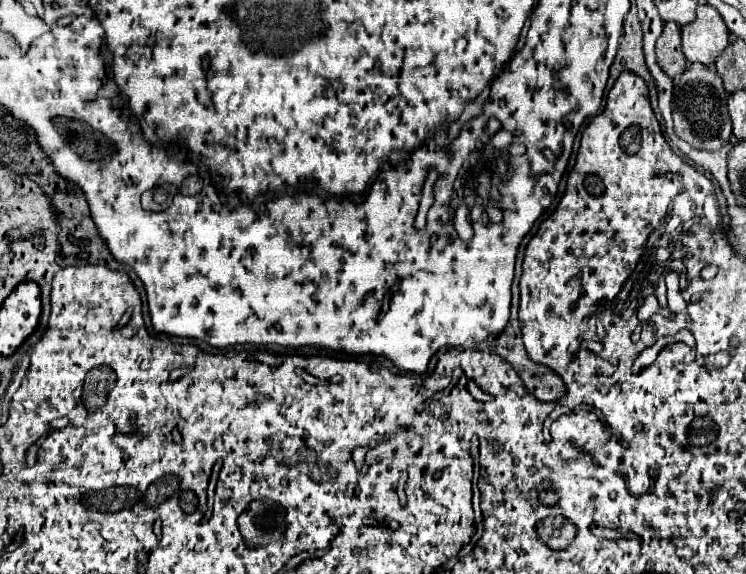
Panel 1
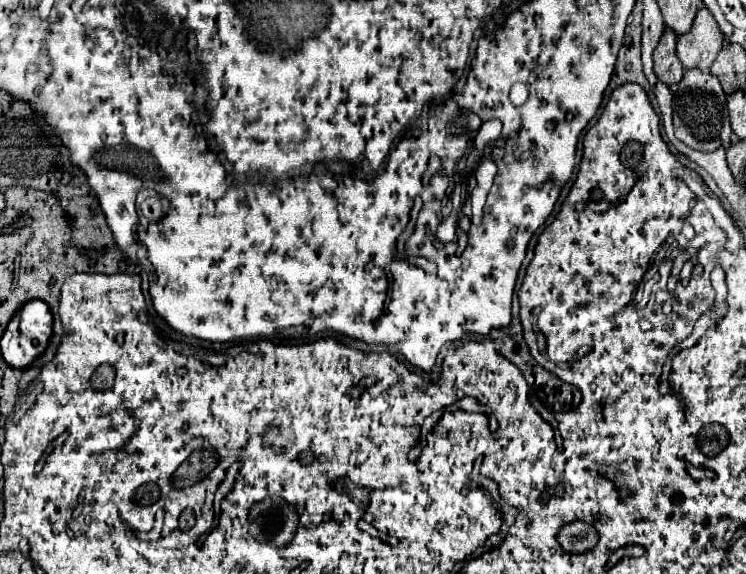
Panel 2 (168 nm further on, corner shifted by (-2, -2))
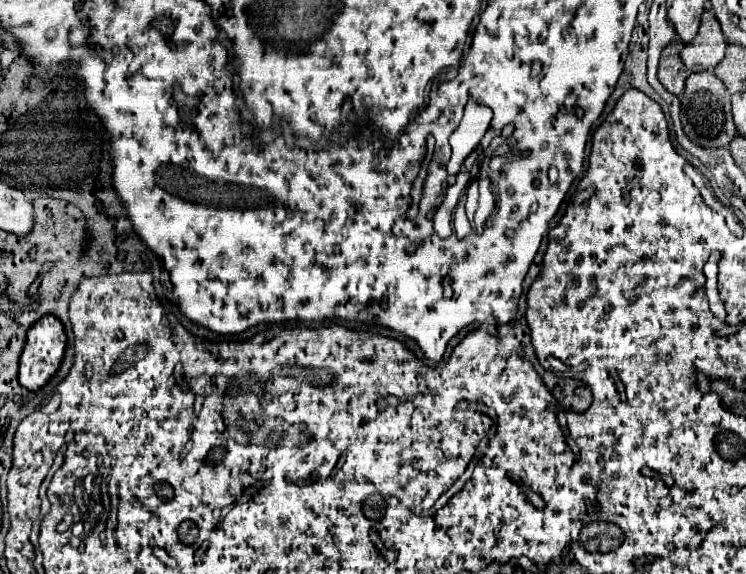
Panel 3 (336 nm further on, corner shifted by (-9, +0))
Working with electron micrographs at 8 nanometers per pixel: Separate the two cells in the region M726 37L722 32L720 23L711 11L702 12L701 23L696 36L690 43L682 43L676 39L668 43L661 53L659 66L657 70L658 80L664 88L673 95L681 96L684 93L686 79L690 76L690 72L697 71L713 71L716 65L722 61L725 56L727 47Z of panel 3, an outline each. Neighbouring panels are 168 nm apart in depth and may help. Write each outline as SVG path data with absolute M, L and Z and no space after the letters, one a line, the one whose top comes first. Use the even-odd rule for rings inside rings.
M704 10L696 36L684 44L680 57L690 72L713 71L724 58L727 44L716 16Z
M678 39L668 43L661 53L657 70L660 84L679 97L684 93L686 79L690 76L690 71L680 57L680 50L684 48L684 44Z

